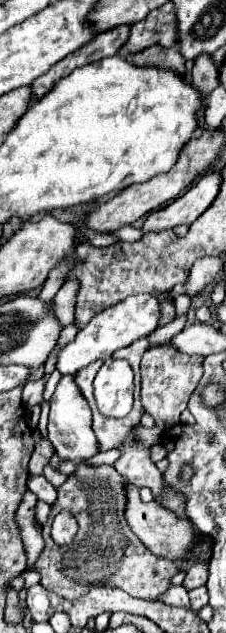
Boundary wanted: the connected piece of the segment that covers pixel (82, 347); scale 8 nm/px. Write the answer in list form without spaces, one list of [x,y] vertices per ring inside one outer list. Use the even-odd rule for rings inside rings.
[[[137,294],[137,296],[129,296],[123,302],[119,302],[117,306],[105,308],[99,314],[95,314],[91,318],[91,322],[77,332],[75,340],[71,344],[67,344],[57,358],[57,370],[61,374],[77,374],[77,370],[81,370],[83,366],[103,358],[107,360],[115,350],[125,348],[145,336],[149,336],[161,320],[161,304],[157,298],[149,296],[149,294]]]

